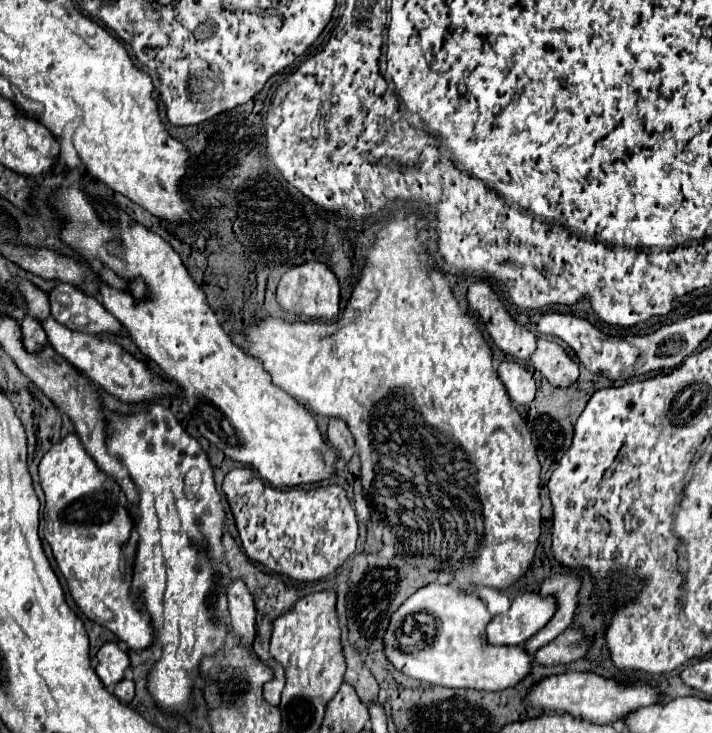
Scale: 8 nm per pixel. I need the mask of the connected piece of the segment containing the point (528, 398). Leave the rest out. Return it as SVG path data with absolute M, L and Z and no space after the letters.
M502 362L498 366L498 376L500 376L502 384L506 386L510 400L516 406L518 404L530 404L534 400L536 382L526 368L518 366L516 362Z

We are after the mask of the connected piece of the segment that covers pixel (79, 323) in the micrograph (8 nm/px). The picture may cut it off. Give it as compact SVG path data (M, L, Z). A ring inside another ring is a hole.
M58 284L50 294L50 308L52 318L58 320L62 326L74 332L88 332L88 334L102 334L102 332L120 332L120 322L108 314L108 310L90 294L82 292L74 284ZM68 294L72 298L70 304L62 304L60 296Z

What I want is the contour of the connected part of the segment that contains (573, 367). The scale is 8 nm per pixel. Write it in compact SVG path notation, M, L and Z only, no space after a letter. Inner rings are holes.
M538 338L538 348L530 356L530 362L552 386L566 388L578 380L578 364L552 340Z

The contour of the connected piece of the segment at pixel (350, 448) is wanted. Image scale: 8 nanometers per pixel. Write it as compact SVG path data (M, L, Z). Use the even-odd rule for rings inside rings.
M332 418L332 420L330 420L326 438L328 438L328 444L330 444L334 450L338 450L340 460L348 462L348 460L352 458L352 454L354 454L354 438L352 438L348 426L346 426L342 420L338 420L338 418Z

